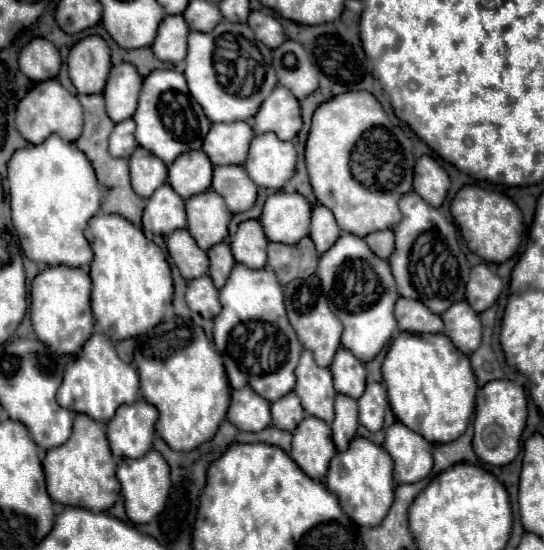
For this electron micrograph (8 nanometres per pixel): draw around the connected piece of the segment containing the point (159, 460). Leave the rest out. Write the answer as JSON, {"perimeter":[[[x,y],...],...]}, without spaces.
{"perimeter":[[[149,450],[137,460],[123,460],[117,468],[117,478],[121,482],[121,494],[125,498],[127,516],[133,522],[151,522],[157,514],[161,514],[171,488],[171,470],[161,452]]]}

